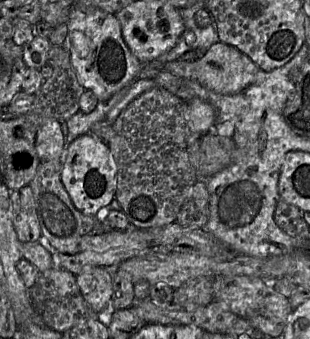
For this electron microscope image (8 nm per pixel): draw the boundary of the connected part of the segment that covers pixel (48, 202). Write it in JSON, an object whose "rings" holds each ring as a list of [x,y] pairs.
{"rings":[[[59,159],[40,161],[29,186],[34,195],[42,236],[48,239],[56,252],[69,253],[75,251],[84,236],[100,235],[110,230],[105,223],[105,212],[108,212],[109,206],[103,208],[97,216],[79,211],[73,205],[61,181],[61,172],[62,164]]]}

